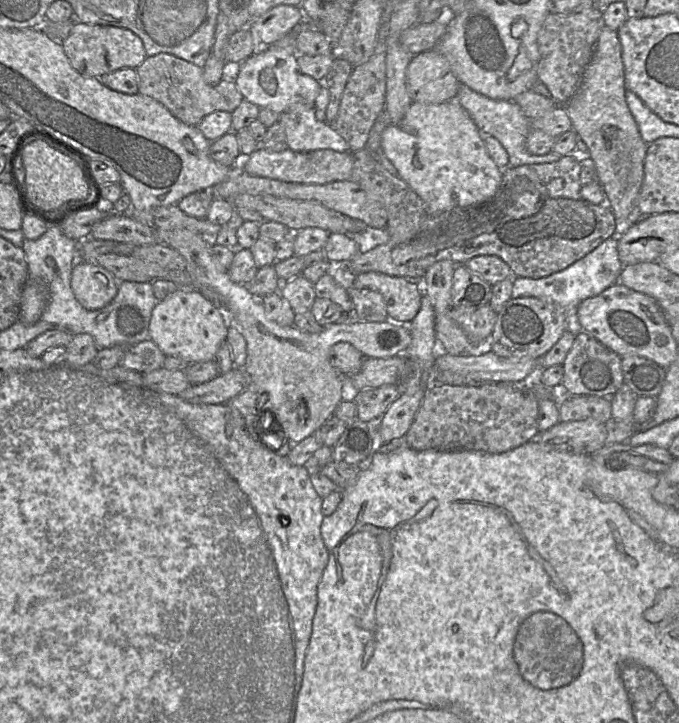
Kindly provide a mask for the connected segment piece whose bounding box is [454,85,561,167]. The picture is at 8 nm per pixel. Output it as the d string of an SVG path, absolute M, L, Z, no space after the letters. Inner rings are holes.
M462 85L454 100L469 113L483 135L493 136L502 144L508 153L510 167L552 163L561 157L554 151L544 155L534 155L528 152L526 140L532 129L531 120L525 116L522 109L514 101L491 99Z

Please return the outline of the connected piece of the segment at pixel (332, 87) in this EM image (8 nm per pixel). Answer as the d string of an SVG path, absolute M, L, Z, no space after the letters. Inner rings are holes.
M336 56L330 71L319 81L320 87L329 91L326 109L326 123L333 124L339 111L342 95L349 80L353 66L342 56Z

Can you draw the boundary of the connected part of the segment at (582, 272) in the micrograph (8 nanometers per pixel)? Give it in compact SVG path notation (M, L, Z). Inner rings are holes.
M610 237L599 244L594 250L577 260L564 270L553 273L547 277L531 279L525 277L513 277L511 297L535 297L545 301L552 301L559 305L565 314L566 328L577 335L582 331L578 319L578 306L584 300L599 295L610 286L618 283L623 264L618 255L617 237Z

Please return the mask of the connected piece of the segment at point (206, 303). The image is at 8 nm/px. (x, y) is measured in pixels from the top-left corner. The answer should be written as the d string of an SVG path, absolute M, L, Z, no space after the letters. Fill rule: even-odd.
M179 288L173 294L154 307L149 324L150 340L152 340L166 356L175 356L188 363L214 360L219 347L226 341L229 321L220 306L216 306L199 290Z

